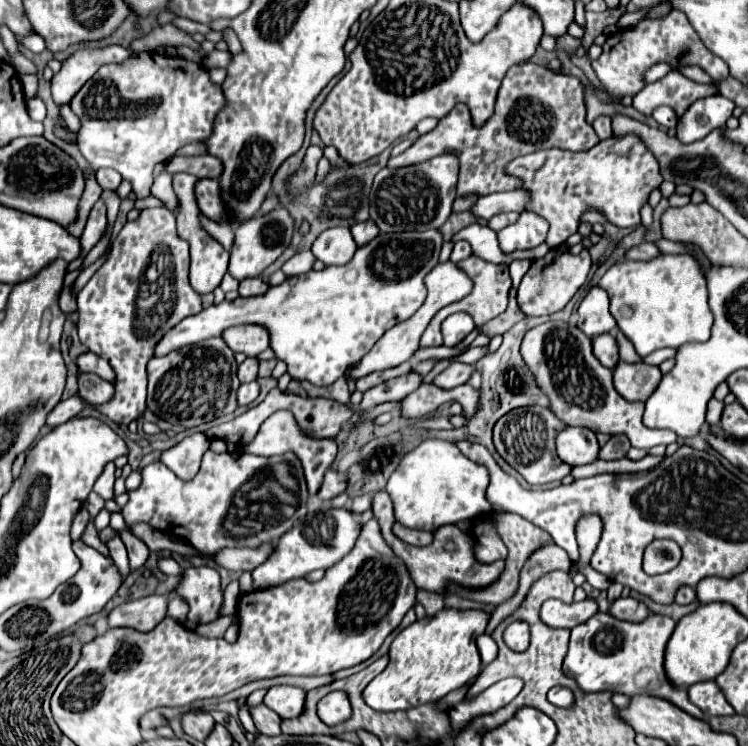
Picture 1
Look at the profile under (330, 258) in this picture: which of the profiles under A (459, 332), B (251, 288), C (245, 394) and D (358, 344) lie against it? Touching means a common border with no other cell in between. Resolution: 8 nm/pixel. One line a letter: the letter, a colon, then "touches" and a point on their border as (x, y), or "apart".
A: apart
B: apart
C: apart
D: touches (343, 263)

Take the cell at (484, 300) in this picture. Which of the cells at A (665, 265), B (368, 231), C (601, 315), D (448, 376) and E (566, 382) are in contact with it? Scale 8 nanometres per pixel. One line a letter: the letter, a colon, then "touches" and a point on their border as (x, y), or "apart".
A: apart
B: apart
C: apart
D: apart
E: apart

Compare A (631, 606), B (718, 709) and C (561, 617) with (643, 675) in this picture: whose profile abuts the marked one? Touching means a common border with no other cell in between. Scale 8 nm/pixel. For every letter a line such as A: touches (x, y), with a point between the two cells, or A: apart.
A: touches (627, 620)
B: touches (694, 703)
C: touches (584, 621)

